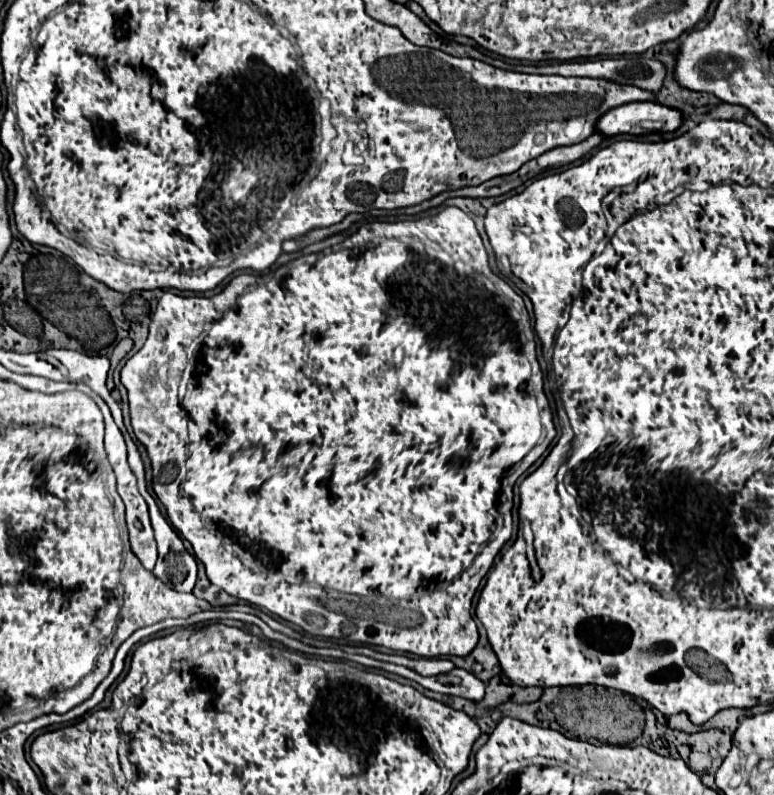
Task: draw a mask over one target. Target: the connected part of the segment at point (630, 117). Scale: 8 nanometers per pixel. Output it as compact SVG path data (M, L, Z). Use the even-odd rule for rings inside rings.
M653 101L643 103L627 103L621 107L615 107L613 111L607 111L597 121L597 131L601 131L605 137L629 133L629 135L641 135L643 129L639 127L641 121L657 121L663 125L663 131L675 131L681 125L681 115L669 107L663 107Z

